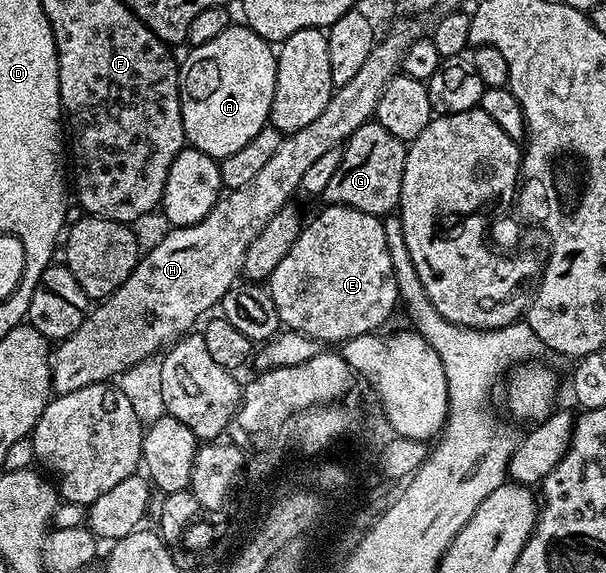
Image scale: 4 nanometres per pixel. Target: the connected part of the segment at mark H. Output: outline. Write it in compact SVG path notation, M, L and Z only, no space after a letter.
M416 18L397 19L384 33L389 32L385 36L383 33L377 39L376 45L366 57L366 62L362 62L362 66L358 69L358 74L354 74L354 78L350 78L346 86L333 91L326 110L322 110L322 114L318 114L318 118L314 118L310 126L302 126L302 130L287 133L281 139L278 150L274 150L274 155L268 159L266 166L262 166L261 172L250 183L241 188L225 191L210 210L210 214L206 214L206 218L185 228L172 228L156 246L141 255L136 269L132 271L130 278L126 278L126 282L122 282L119 290L105 300L99 301L89 311L82 326L78 326L74 334L59 341L51 349L53 393L63 394L82 390L91 384L102 384L119 377L135 363L142 362L148 357L155 357L169 342L185 335L191 329L188 327L203 312L208 312L211 308L215 309L219 305L226 290L230 290L241 275L246 250L250 250L254 238L262 234L270 218L286 207L292 195L297 195L302 174L306 174L306 169L315 160L322 158L326 150L340 148L344 141L350 139L359 128L365 127L373 119L382 90L392 81L393 76L401 71L408 47L414 41L421 39L420 23L421 21Z

